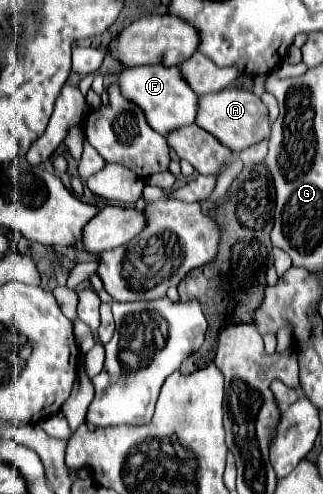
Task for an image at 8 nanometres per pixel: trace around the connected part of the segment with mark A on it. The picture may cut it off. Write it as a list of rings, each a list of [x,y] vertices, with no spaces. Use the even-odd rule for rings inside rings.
[[[225,88],[215,94],[199,96],[195,124],[213,134],[223,146],[231,148],[233,152],[241,152],[243,148],[261,142],[271,132],[267,122],[267,108],[263,106],[263,102],[253,92],[241,88]]]

